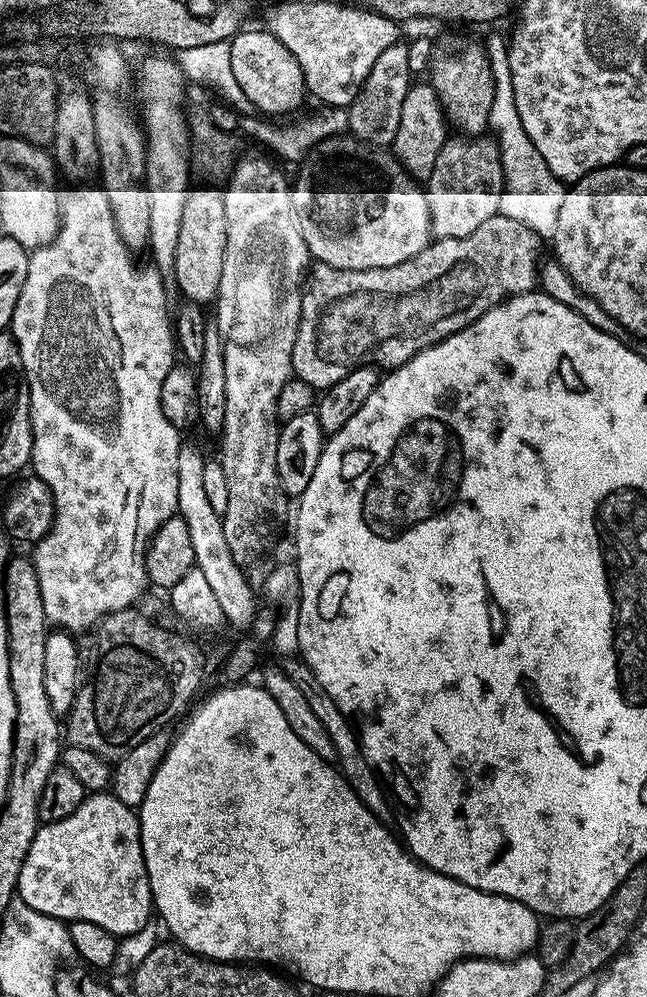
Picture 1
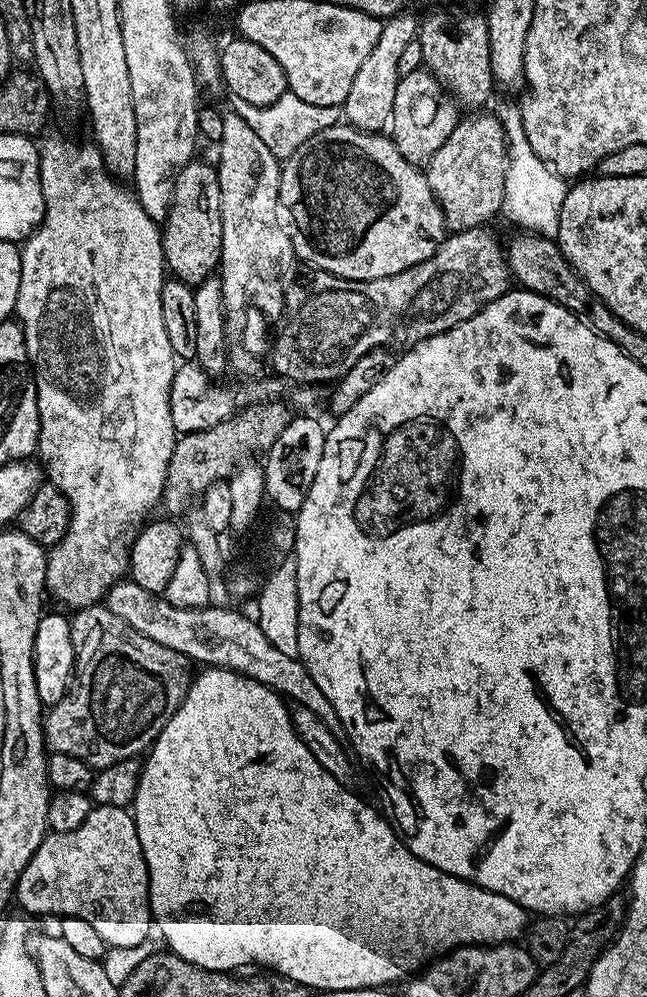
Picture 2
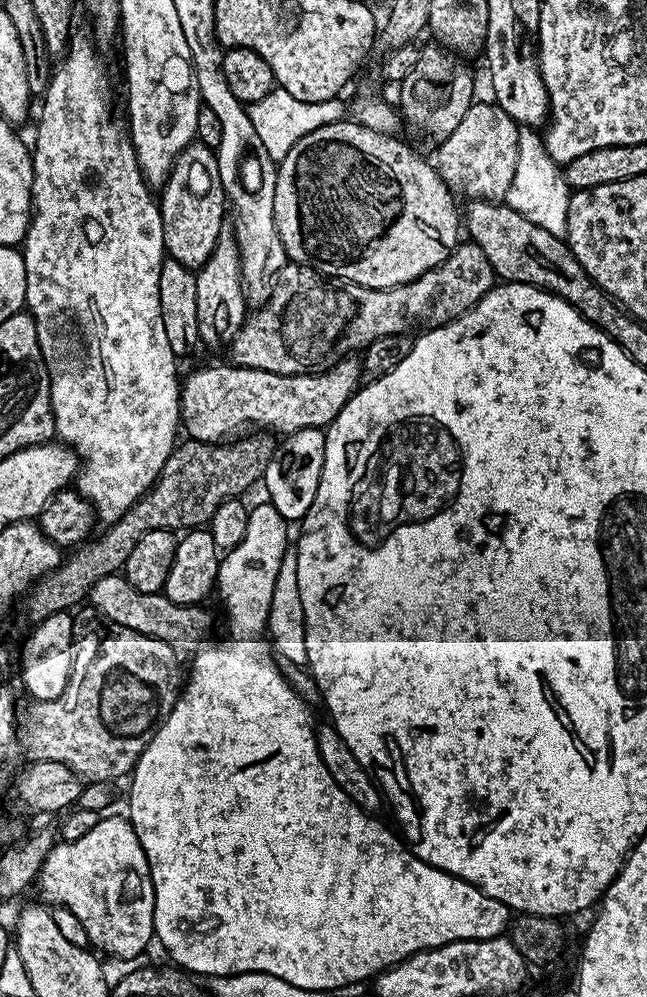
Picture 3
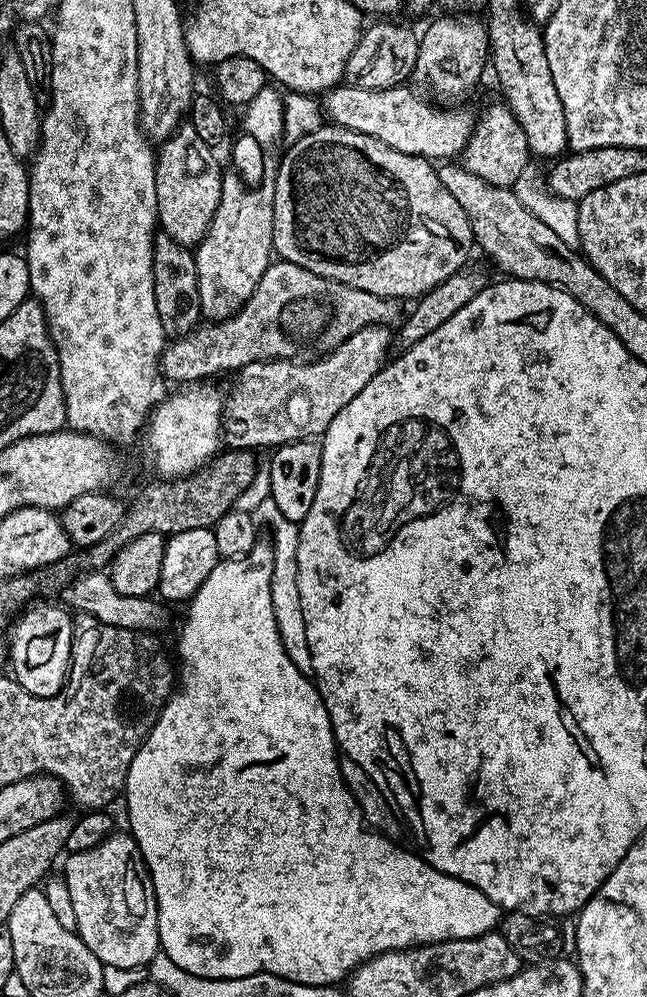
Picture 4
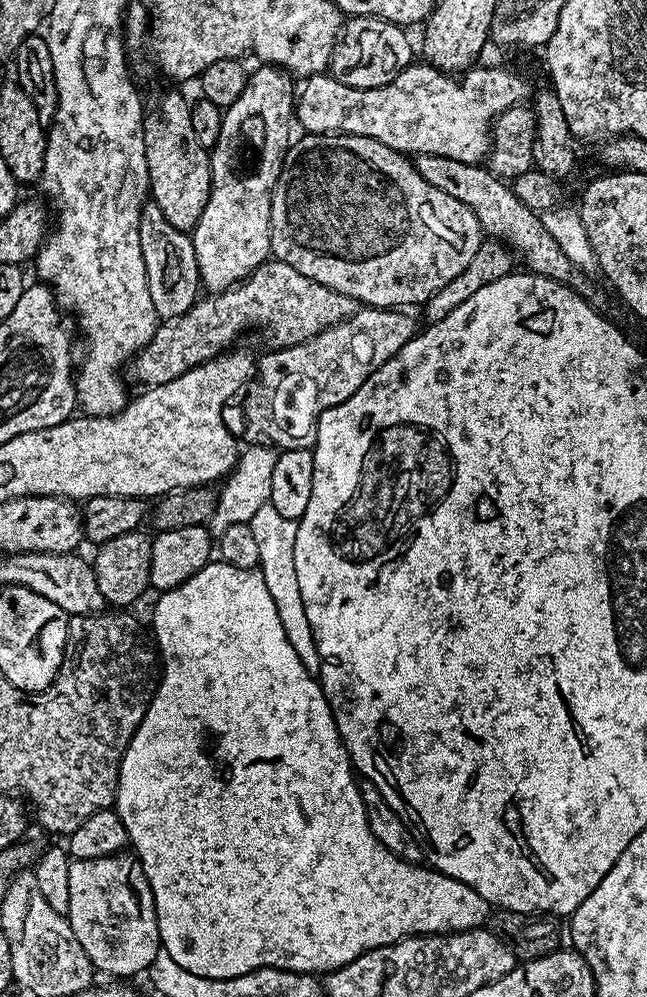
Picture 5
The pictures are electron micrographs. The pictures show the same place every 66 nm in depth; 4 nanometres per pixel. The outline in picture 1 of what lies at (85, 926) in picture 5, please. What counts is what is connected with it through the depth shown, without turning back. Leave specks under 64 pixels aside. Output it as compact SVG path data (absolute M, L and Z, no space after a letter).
M111 791L85 795L78 810L58 822L41 823L37 828L34 842L30 842L30 850L21 864L16 891L26 906L55 920L94 922L102 926L102 930L110 930L110 934L117 938L142 931L148 919L153 919L154 905L142 854L139 815L123 805Z

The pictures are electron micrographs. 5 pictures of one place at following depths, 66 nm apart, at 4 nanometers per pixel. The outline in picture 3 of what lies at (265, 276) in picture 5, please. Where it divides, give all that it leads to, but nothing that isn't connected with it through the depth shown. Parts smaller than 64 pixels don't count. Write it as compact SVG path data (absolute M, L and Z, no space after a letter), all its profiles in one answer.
M471 242L461 243L455 250L445 258L442 263L434 270L430 270L426 274L422 274L414 282L403 284L402 286L394 286L393 288L367 288L366 286L358 286L357 284L345 284L335 278L325 278L315 272L313 268L308 268L304 264L294 264L291 262L285 263L284 267L275 273L276 285L272 288L272 297L257 310L256 313L249 315L244 321L244 325L240 328L239 334L232 339L230 351L232 351L232 358L230 358L233 365L240 365L242 367L257 368L263 372L273 372L274 374L282 375L306 375L314 372L327 372L339 360L351 357L353 354L364 350L368 345L373 344L378 338L383 336L397 336L403 332L411 333L412 328L419 329L424 323L435 326L437 324L446 324L449 320L454 320L463 312L470 311L480 300L483 293L489 292L494 286L494 273L490 262L486 258L486 254L482 254L482 250L477 244Z

